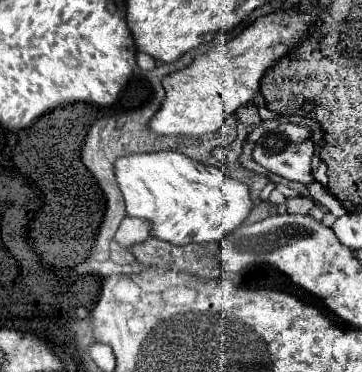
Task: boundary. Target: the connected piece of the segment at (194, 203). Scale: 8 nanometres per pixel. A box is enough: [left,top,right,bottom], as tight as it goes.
[115,152,253,244]

